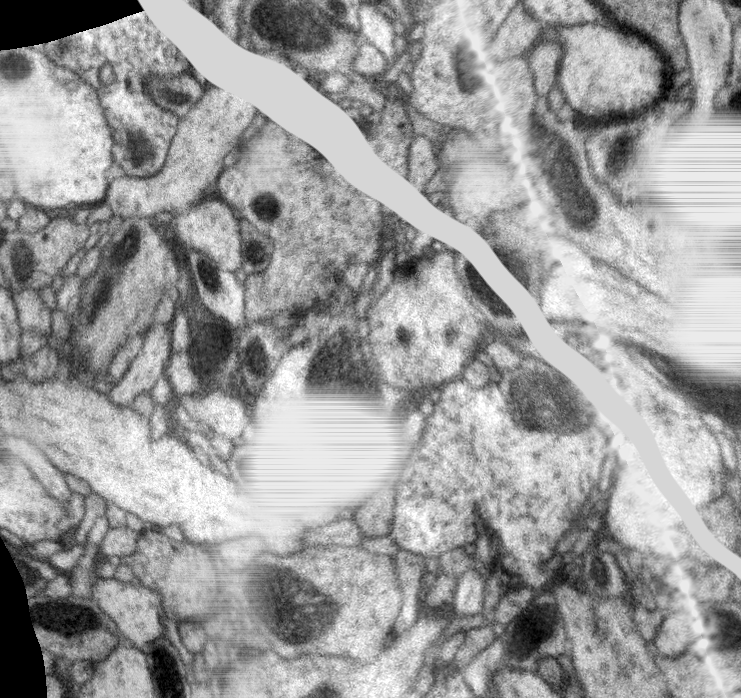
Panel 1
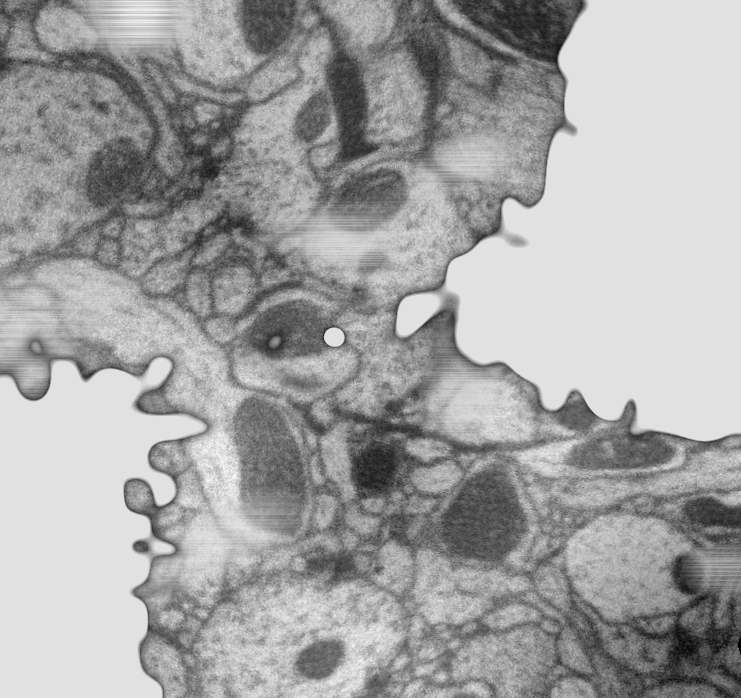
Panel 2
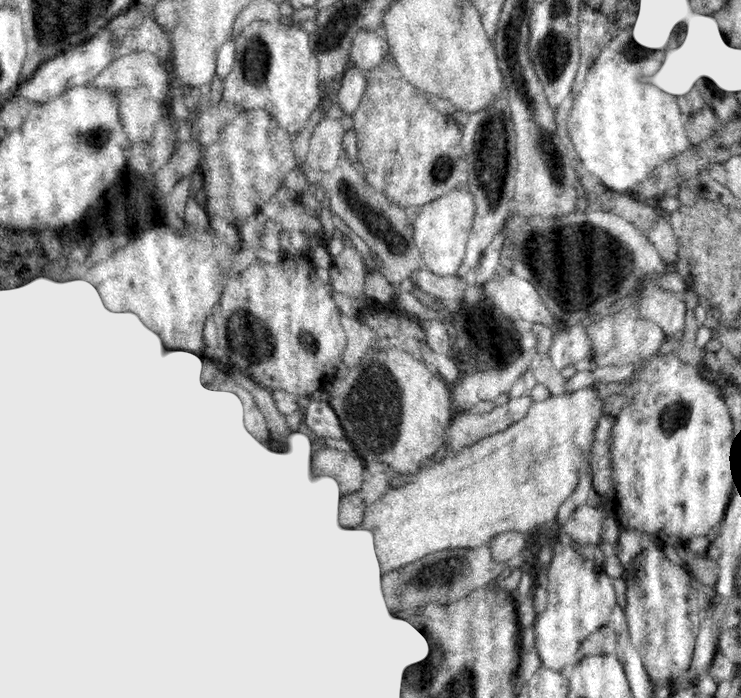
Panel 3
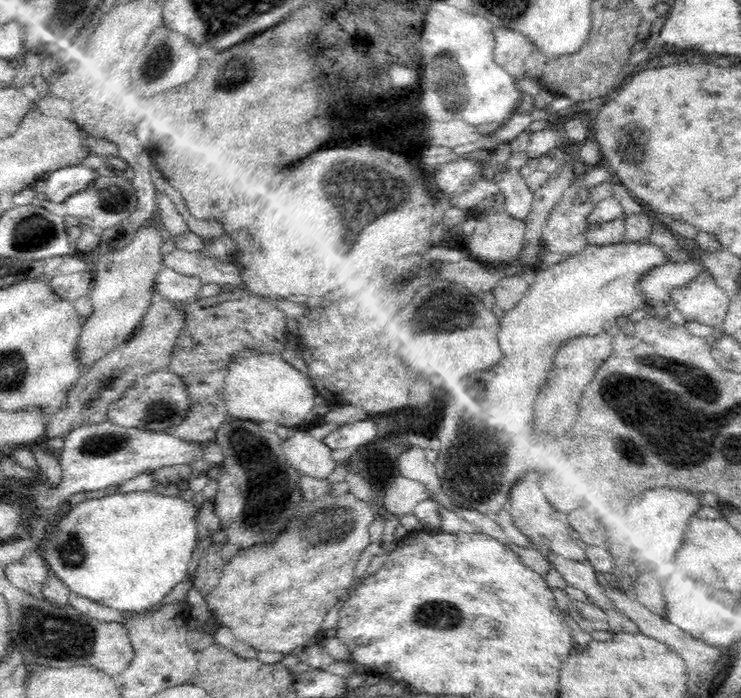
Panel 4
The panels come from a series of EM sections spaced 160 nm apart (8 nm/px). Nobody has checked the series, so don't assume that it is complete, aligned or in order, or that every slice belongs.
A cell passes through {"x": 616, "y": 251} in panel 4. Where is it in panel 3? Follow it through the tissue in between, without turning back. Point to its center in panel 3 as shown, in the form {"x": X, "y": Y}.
{"x": 522, "y": 478}

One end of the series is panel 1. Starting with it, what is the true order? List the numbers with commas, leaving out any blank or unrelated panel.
1, 3, 2, 4

